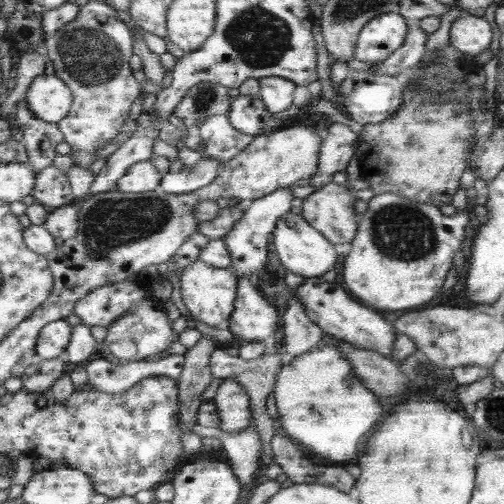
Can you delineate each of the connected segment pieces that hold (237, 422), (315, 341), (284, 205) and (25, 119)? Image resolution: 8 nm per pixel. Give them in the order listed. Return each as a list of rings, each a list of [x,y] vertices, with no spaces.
[[[222,379],[217,386],[211,403],[220,418],[223,432],[246,429],[252,422],[249,395],[245,388],[233,379]]]
[[[293,290],[287,301],[287,308],[281,316],[282,330],[282,354],[285,360],[293,356],[299,356],[306,350],[311,350],[321,344],[322,331],[305,315],[303,305],[295,299]]]
[[[285,187],[275,189],[268,195],[260,196],[254,201],[246,203],[242,217],[236,220],[236,223],[233,224],[232,229],[227,234],[222,236],[221,239],[231,259],[229,268],[236,279],[246,278],[253,281],[256,274],[263,269],[267,261],[267,242],[269,242],[269,236],[272,236],[277,219],[289,211],[293,198],[294,196],[291,194],[291,191]]]
[[[26,98],[18,105],[17,122],[21,130],[19,139],[28,155],[27,162],[38,173],[51,166],[57,158],[57,146],[66,142],[58,123],[45,122],[34,115]]]

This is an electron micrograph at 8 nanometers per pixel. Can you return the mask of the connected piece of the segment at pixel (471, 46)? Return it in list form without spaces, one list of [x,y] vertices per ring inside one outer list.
[[[465,13],[452,21],[448,31],[448,44],[467,58],[483,52],[490,42],[491,29],[483,17]]]

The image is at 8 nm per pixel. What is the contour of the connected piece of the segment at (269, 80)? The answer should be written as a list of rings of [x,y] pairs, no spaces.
[[[267,76],[258,80],[257,96],[270,114],[283,112],[291,106],[291,94],[295,85],[283,78]]]

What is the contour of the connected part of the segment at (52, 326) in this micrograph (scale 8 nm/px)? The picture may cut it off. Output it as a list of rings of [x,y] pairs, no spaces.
[[[63,319],[47,324],[38,338],[37,353],[47,360],[65,356],[71,344],[73,328]]]

